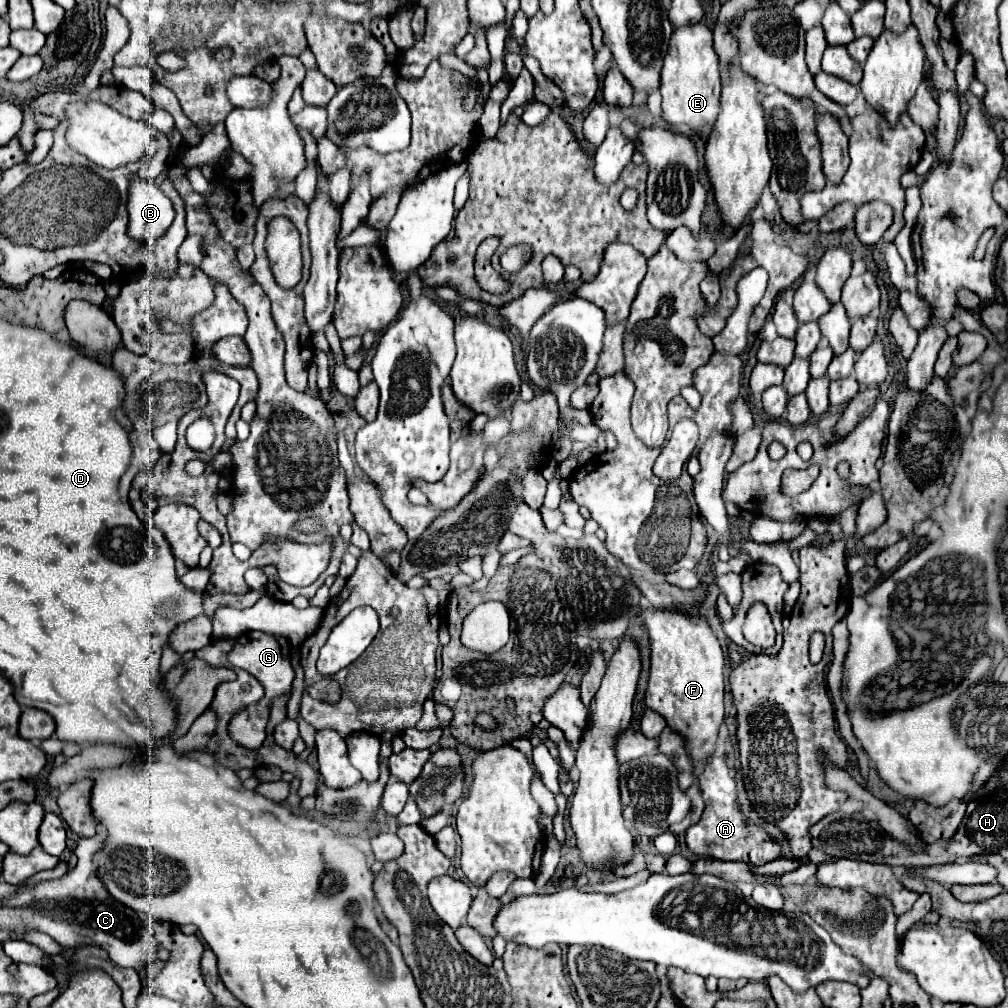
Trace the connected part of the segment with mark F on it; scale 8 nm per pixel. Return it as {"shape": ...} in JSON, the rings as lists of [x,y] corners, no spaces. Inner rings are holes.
{"shape":[[[650,608],[640,610],[638,616],[648,628],[652,646],[646,706],[662,714],[668,728],[684,736],[694,770],[700,770],[700,760],[714,754],[718,730],[724,722],[724,656],[718,638],[700,616],[690,618],[676,610]]]}

